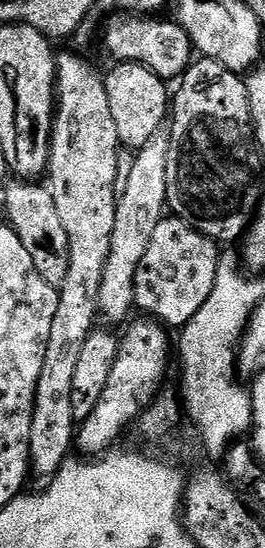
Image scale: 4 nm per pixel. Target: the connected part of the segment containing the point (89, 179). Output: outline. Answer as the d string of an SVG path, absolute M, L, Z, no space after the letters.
M60 53L55 59L55 96L55 121L51 123L51 147L45 185L53 196L53 204L57 204L65 236L69 236L69 272L65 272L65 280L58 287L59 303L49 332L49 344L45 344L45 360L41 364L41 376L37 380L37 392L33 400L33 429L29 432L32 471L36 475L39 473L47 474L46 476L59 473L59 469L72 457L73 447L77 442L77 423L73 416L73 376L85 340L89 340L91 331L97 326L95 318L97 319L99 311L101 276L113 238L113 220L117 218L117 187L121 182L121 145L116 122L109 109L104 75L98 74L79 54Z

